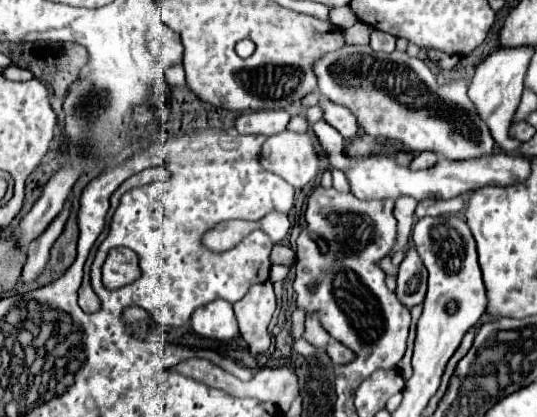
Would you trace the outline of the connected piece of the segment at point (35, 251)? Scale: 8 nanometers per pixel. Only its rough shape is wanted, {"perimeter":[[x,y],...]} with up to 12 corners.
{"perimeter":[[71,202],[29,244],[21,280],[33,282],[49,262],[49,248],[61,234]]}

